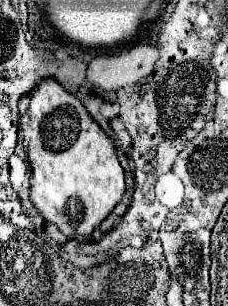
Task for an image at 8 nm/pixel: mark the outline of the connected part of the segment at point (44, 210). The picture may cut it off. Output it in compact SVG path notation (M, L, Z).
M43 79L31 93L27 113L21 115L23 145L31 165L31 203L45 221L55 223L63 235L91 235L93 229L113 211L125 193L125 173L119 165L113 139L105 135L99 123L87 113L85 105L67 93L55 79Z

